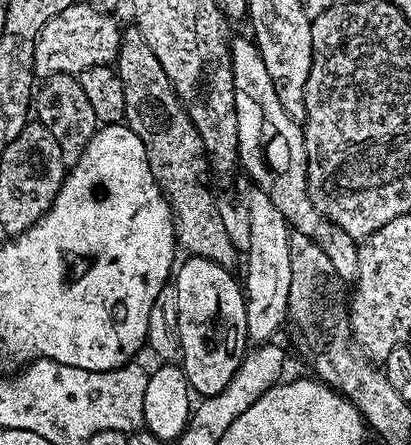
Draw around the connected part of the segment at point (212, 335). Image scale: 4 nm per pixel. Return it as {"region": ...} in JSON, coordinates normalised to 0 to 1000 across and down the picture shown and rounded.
{"region":[[[457,578],[450,584],[423,609],[443,822],[460,872],[479,890],[504,892],[540,883],[540,874],[550,874],[606,787],[594,683],[599,665],[577,620],[572,627],[557,602],[509,582]]]}

